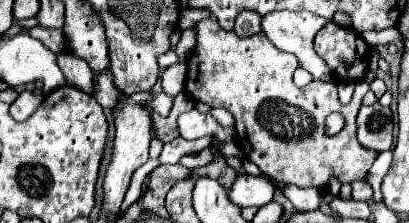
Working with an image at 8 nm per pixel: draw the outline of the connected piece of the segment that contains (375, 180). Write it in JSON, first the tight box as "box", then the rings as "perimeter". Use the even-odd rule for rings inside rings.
{"box":[367,150,392,202],"perimeter":[[[392,150],[380,153],[373,165],[371,166],[369,174],[367,175],[367,180],[374,191],[373,200],[375,202],[382,201],[380,186],[384,176],[387,174],[389,168],[391,167],[392,158]]]}

